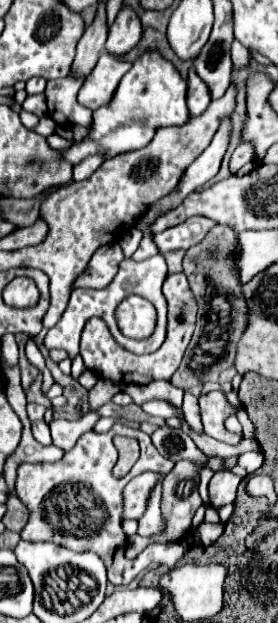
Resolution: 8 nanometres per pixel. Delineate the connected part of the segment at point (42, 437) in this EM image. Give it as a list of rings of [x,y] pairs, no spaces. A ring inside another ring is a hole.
[[[44,420],[32,422],[32,434],[34,434],[34,440],[38,440],[40,444],[52,444],[50,428],[48,428],[48,424]]]

